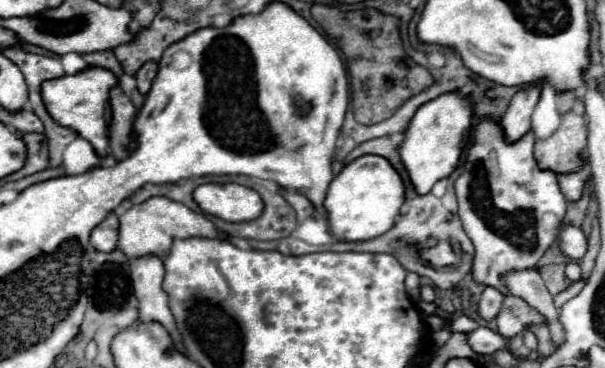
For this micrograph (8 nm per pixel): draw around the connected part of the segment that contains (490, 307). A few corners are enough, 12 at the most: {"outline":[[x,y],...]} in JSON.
{"outline":[[484,288],[478,300],[478,316],[494,320],[504,296],[498,290]]}

